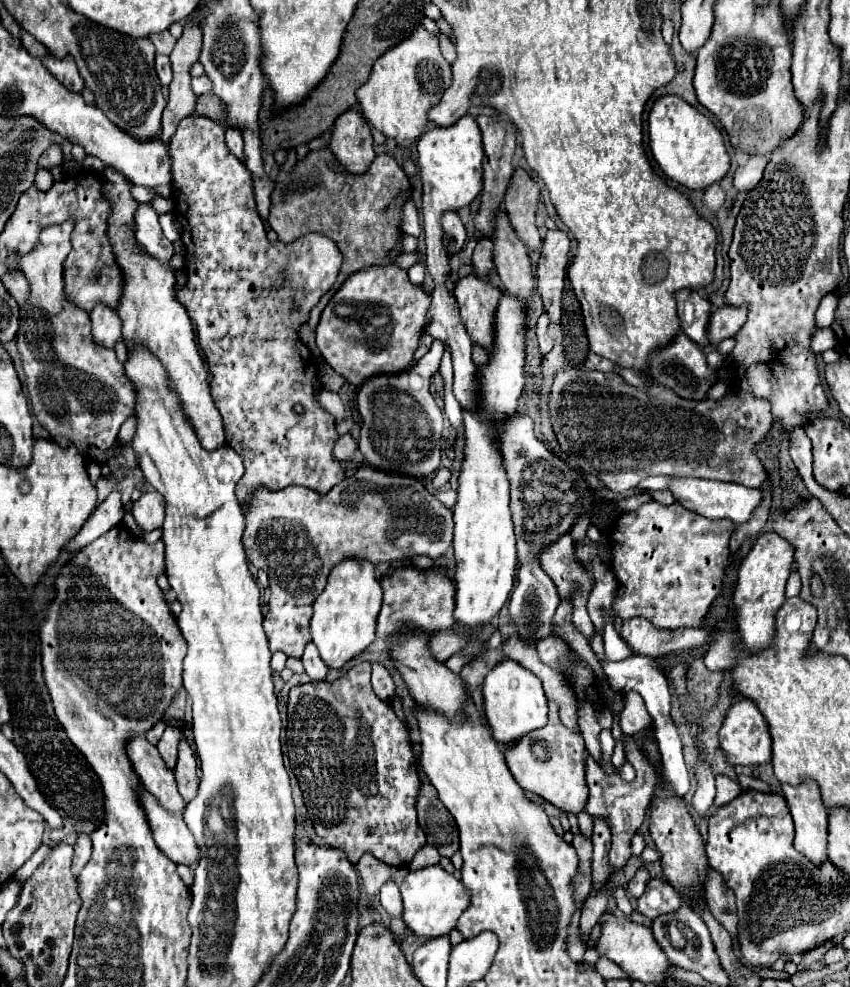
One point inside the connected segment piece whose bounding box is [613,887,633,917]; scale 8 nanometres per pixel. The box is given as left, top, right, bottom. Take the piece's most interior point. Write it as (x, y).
(623, 903)

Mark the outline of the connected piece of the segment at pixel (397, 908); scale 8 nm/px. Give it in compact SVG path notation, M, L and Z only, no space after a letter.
M389 881L381 887L381 893L379 893L379 899L381 899L381 905L383 909L389 913L389 917L393 919L403 919L401 913L403 913L403 899L401 899L401 893L399 893L399 887Z

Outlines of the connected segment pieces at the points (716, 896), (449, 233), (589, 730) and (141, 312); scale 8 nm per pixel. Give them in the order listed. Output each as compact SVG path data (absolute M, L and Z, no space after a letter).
M709 869L709 885L705 885L705 895L709 901L709 911L713 917L729 931L731 937L737 937L737 907L733 893L725 887L721 875L715 869Z
M445 213L445 217L443 217L441 223L443 223L443 231L445 231L445 235L443 235L445 249L449 251L449 255L459 253L463 249L465 235L467 235L465 227L463 227L463 223L459 219L459 215L457 213Z
M581 699L581 705L579 705L579 727L581 727L581 733L583 733L583 739L585 739L589 753L593 753L593 759L597 761L597 753L599 753L597 733L601 731L601 727L597 723L593 705L589 701L583 701L583 699Z
M113 169L103 171L105 177L105 197L113 203L111 213L111 243L117 255L117 263L121 263L123 277L125 277L125 293L119 305L119 317L123 321L123 341L129 353L137 345L145 347L149 353L153 353L163 369L167 371L169 387L179 397L181 407L189 423L193 425L199 443L207 451L215 451L225 445L225 431L221 415L217 413L217 407L209 393L209 381L207 381L207 369L203 365L203 359L199 355L199 347L195 345L195 333L193 323L185 311L185 307L175 297L175 277L173 271L181 269L185 263L185 247L181 240L173 242L175 255L169 265L161 265L155 257L149 257L141 245L137 243L133 235L133 209L135 199L129 193L129 179L121 177L121 173L113 173Z

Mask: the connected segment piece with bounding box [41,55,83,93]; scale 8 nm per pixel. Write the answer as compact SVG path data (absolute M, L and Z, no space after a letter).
M45 55L43 59L41 59L41 63L49 69L49 73L51 75L55 75L67 89L71 89L71 91L81 91L83 89L83 79L81 79L81 75L79 75L79 71L77 71L77 65L73 63L73 57L71 55L67 55L67 57L63 57L63 59L57 59L57 57L53 57L53 55Z

